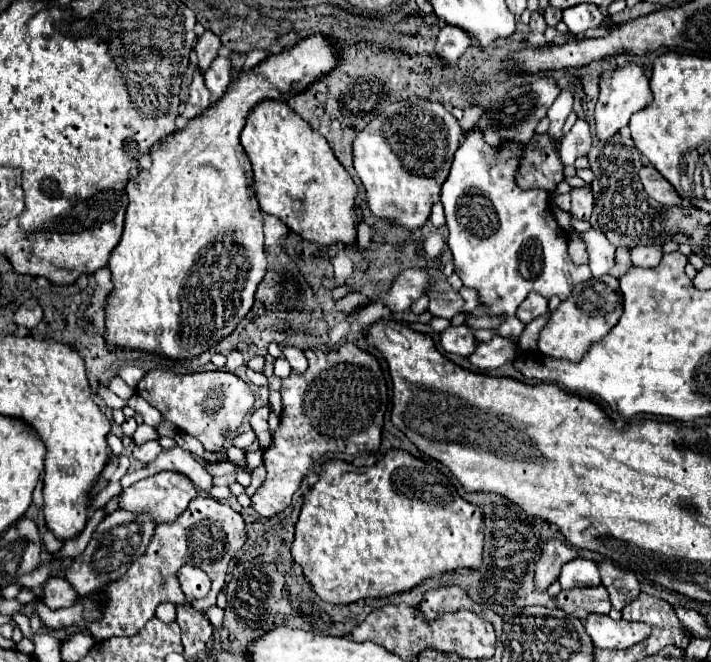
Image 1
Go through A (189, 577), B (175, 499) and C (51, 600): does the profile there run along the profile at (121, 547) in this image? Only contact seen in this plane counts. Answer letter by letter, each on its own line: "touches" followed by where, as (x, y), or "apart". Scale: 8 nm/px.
A: apart
B: touches (140, 512)
C: touches (71, 585)

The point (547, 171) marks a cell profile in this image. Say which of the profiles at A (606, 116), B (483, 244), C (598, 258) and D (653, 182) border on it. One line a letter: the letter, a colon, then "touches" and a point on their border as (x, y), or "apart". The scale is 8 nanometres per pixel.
A: apart
B: touches (515, 181)
C: apart
D: apart

